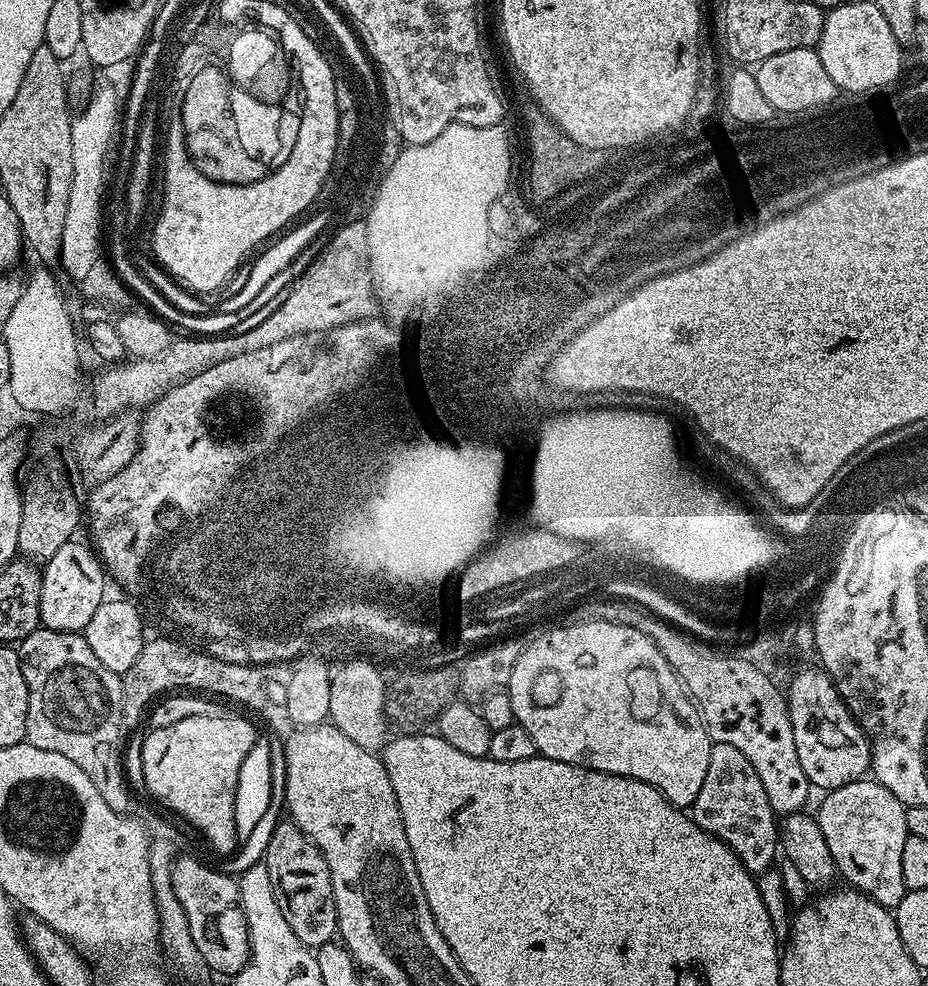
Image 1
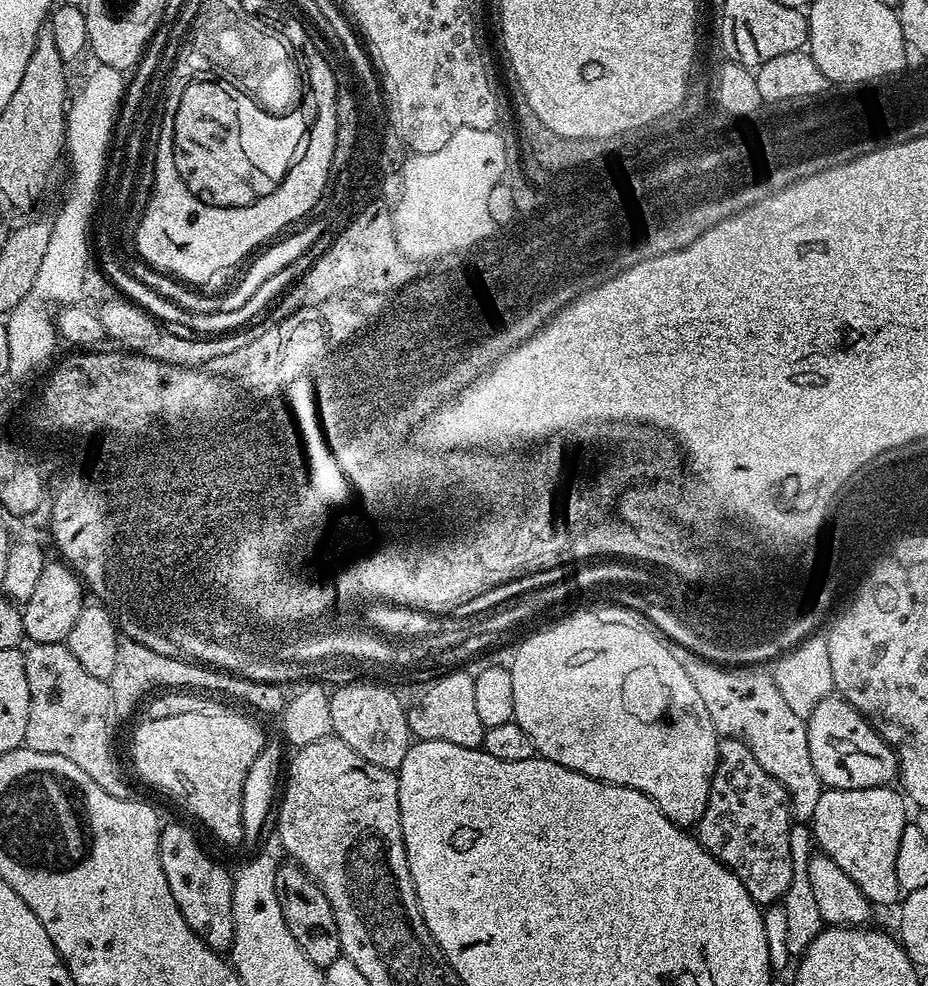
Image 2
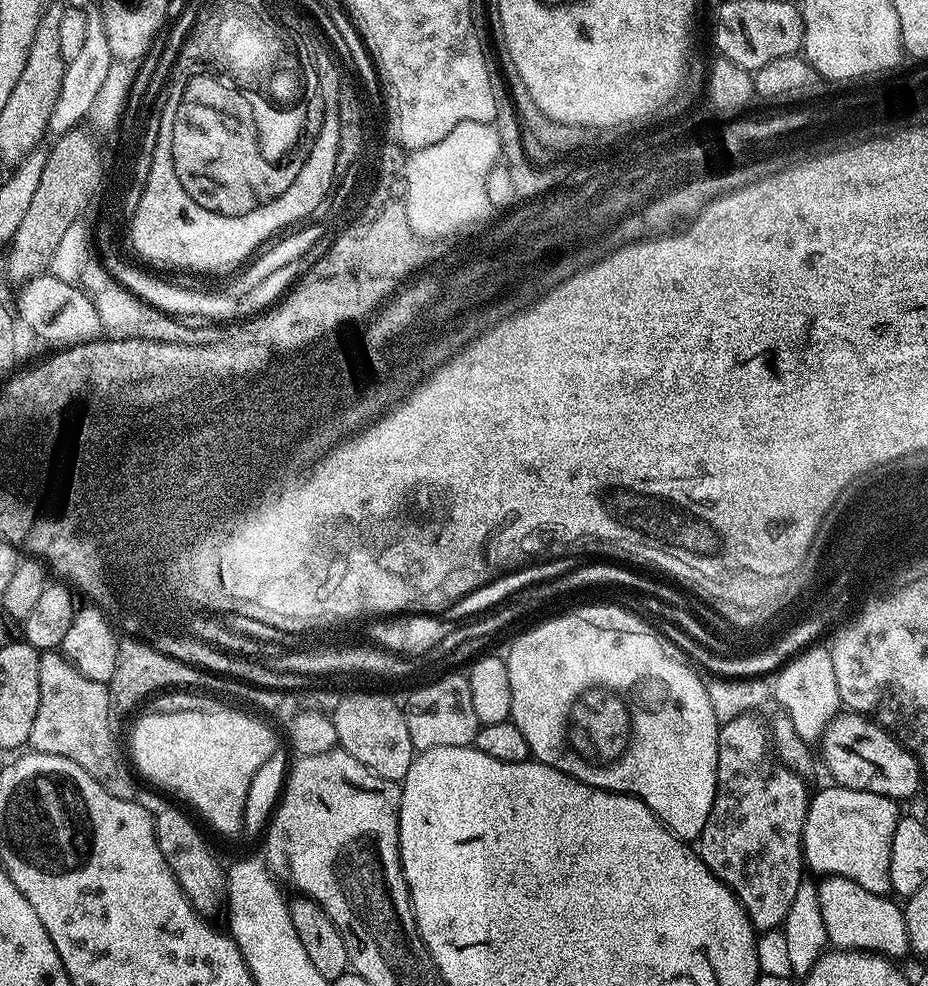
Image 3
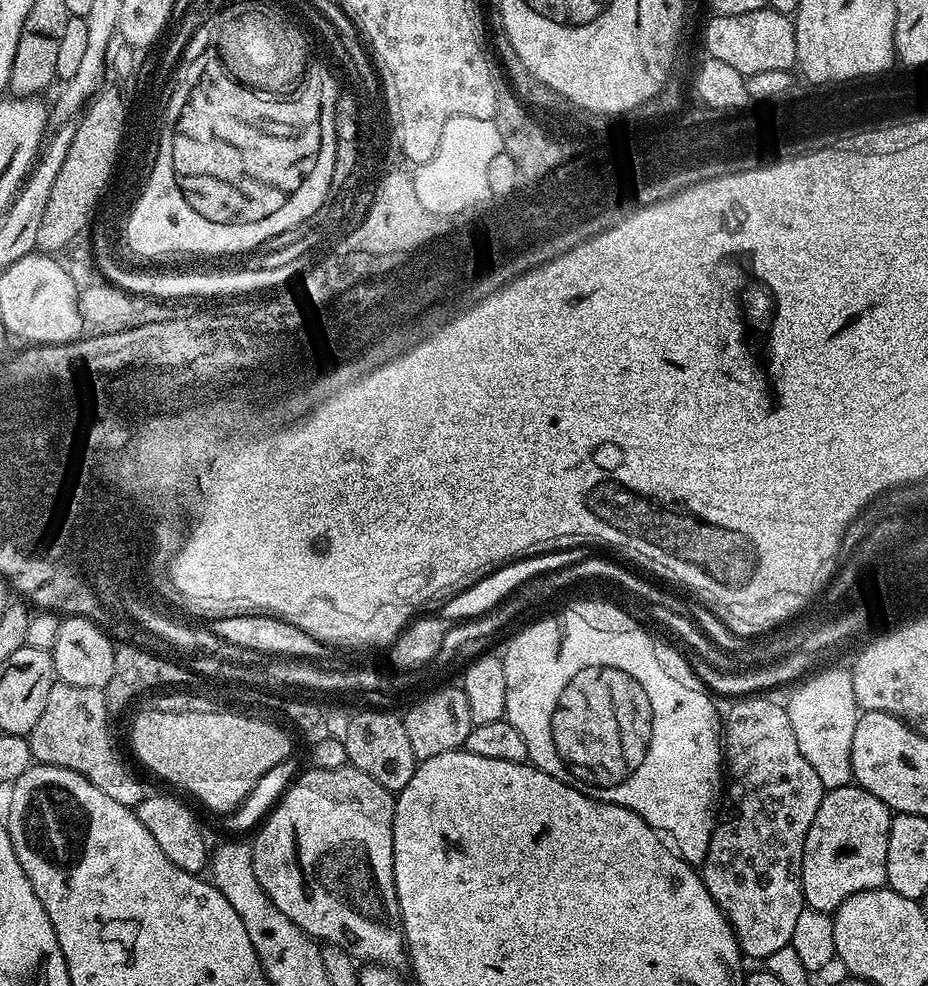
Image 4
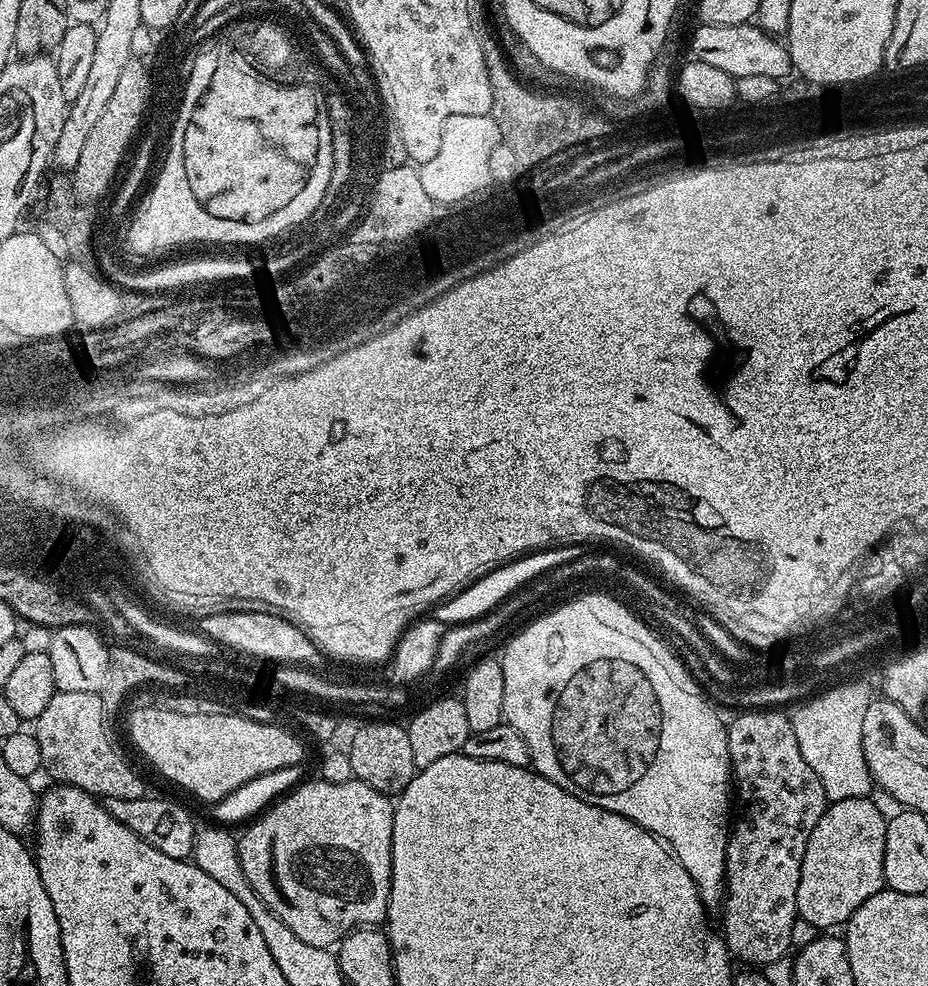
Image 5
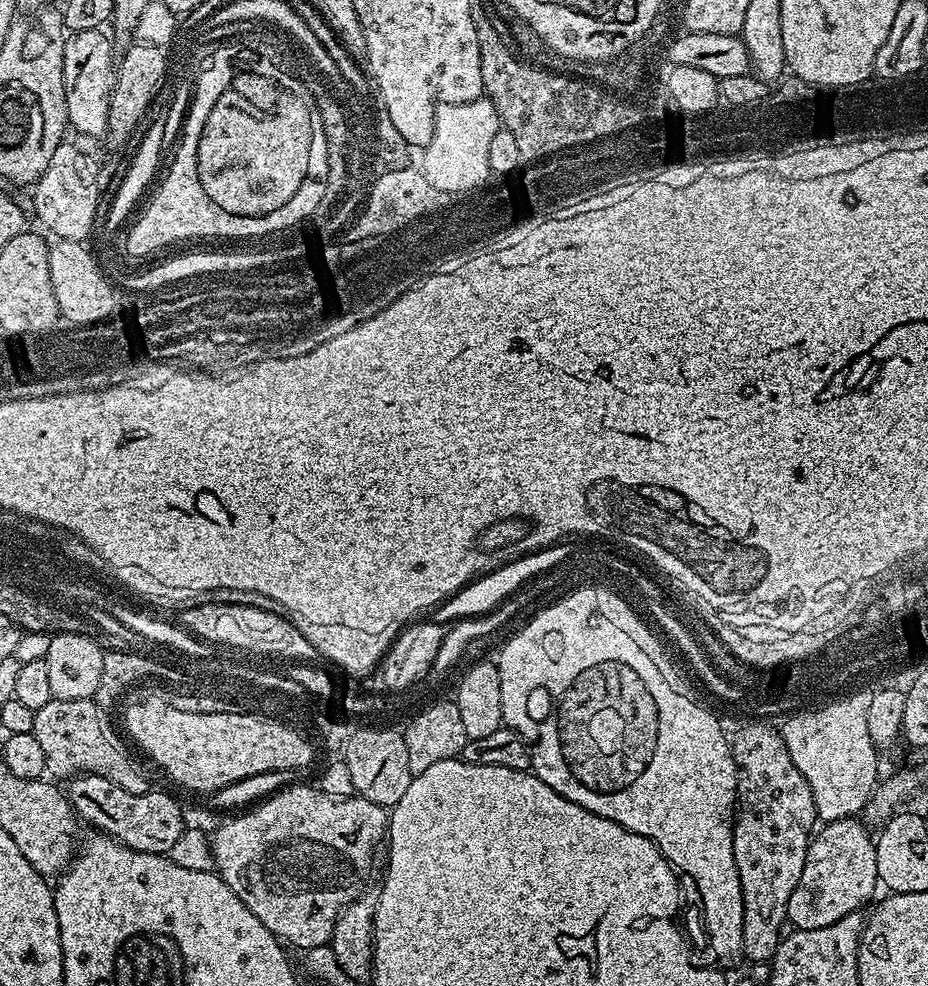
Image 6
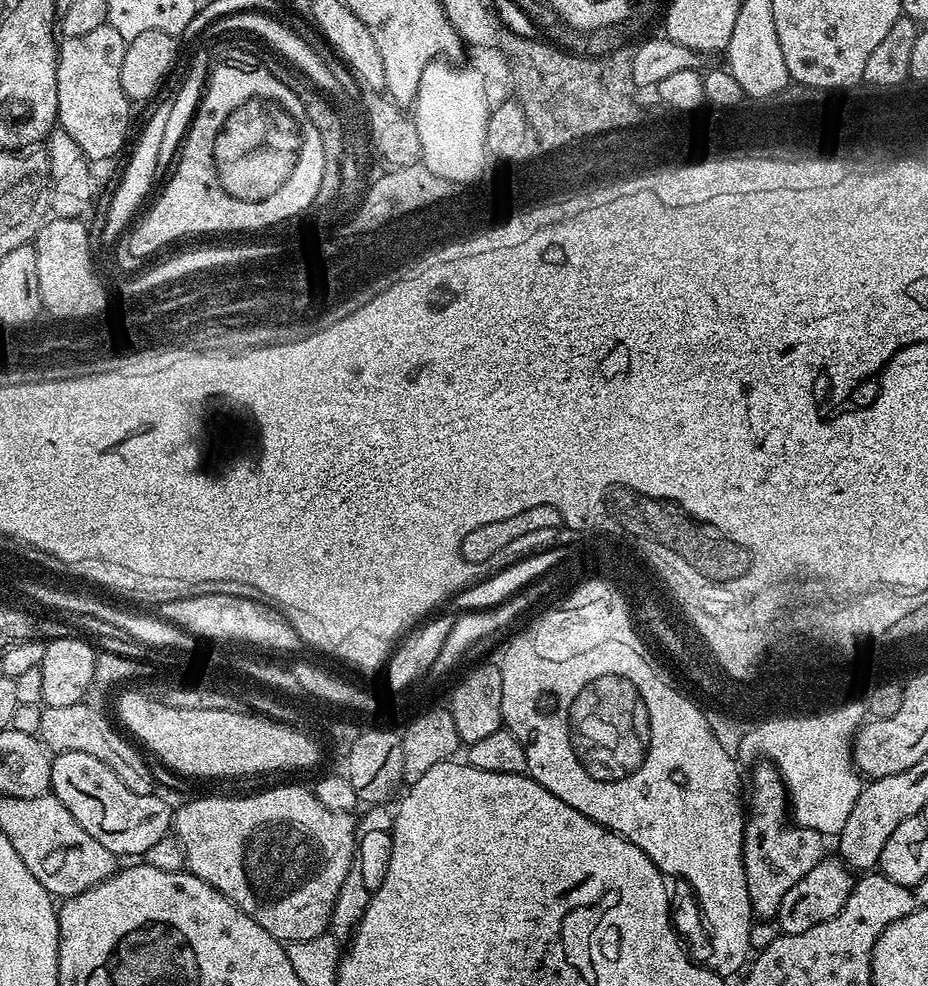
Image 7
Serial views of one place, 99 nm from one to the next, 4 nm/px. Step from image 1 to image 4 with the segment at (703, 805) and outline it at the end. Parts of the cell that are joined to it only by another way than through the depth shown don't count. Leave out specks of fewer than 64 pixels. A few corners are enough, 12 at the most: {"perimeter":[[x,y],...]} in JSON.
{"perimeter":[[764,694],[723,713],[702,875],[741,953],[789,947],[826,791]]}

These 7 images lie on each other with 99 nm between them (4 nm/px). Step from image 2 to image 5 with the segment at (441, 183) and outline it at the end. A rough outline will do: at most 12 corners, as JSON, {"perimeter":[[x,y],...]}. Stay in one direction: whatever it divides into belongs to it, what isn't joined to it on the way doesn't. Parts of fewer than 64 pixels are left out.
{"perimeter":[[462,114],[421,165],[422,186],[452,202],[490,182],[501,143],[491,115]]}

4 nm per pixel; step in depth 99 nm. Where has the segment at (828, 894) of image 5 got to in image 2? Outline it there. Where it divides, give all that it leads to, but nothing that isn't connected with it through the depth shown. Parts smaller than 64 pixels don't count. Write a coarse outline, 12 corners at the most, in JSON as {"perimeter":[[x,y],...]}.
{"perimeter":[[892,786],[821,791],[810,821],[873,906],[902,896]]}

